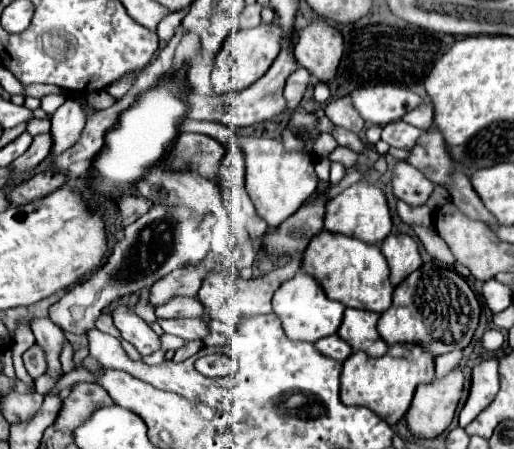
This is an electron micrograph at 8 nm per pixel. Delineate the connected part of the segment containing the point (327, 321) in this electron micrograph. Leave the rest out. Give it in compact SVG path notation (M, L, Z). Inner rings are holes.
M299 270L291 280L283 282L273 296L273 312L283 322L283 330L287 334L287 338L291 338L291 340L317 342L319 338L335 334L337 328L341 326L343 310L345 310L345 306L339 302L331 302L323 294L323 288L319 286L319 282L303 270Z

